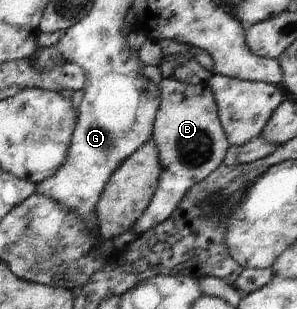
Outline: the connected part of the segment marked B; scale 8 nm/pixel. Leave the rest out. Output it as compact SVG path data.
M165 77L162 82L158 82L158 86L161 99L151 138L158 148L162 174L148 208L131 228L138 237L172 217L172 212L176 210L188 190L202 182L222 164L231 145L223 131L213 92L207 85L197 90L195 85L180 82L173 77Z

